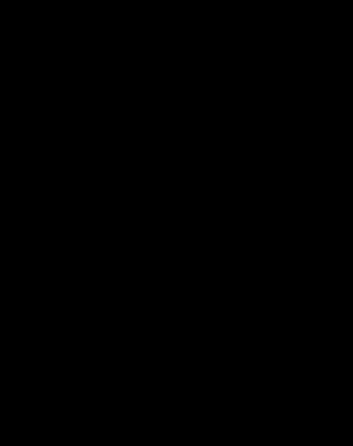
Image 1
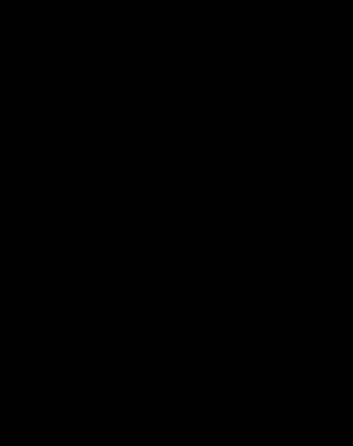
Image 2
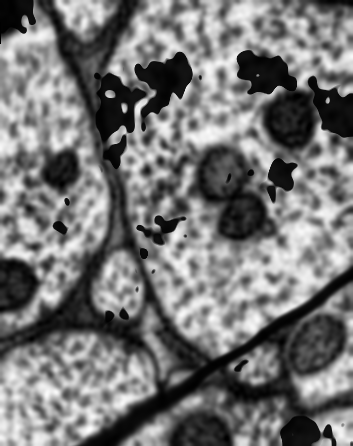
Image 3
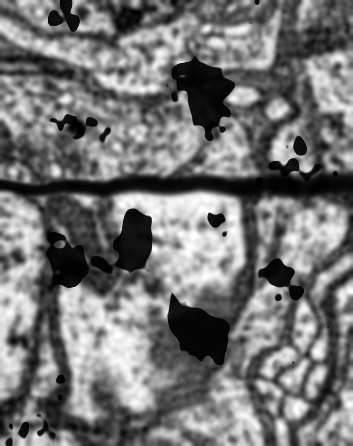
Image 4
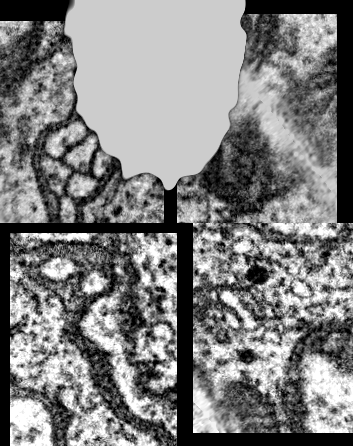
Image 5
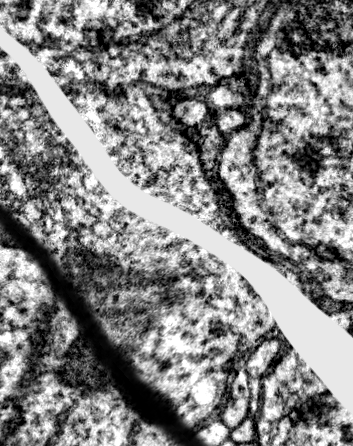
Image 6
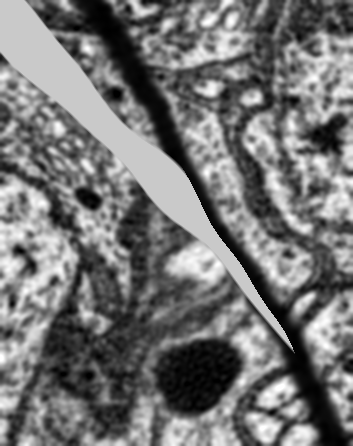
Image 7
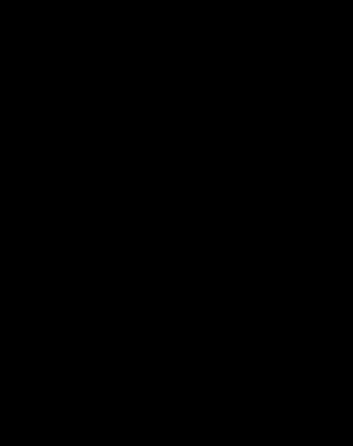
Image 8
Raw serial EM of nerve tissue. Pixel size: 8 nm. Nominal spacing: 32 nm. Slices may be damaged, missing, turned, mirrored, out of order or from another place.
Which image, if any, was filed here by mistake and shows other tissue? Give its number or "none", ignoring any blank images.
3

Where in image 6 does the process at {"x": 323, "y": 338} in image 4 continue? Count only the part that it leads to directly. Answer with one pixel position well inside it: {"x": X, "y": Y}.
{"x": 245, "y": 434}

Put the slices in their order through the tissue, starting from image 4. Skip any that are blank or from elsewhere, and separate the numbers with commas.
4, 5, 7, 6

